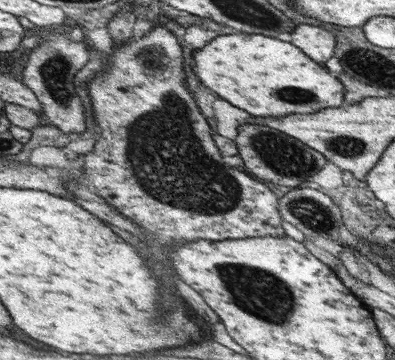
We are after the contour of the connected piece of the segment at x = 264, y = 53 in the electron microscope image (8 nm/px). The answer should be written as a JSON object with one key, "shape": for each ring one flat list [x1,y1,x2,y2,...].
{"shape":[[219,35,209,45,195,53,195,73,203,85,213,89,221,99,229,101,231,105,245,109,255,117,269,117,269,115,289,115,289,113,315,113,327,107,339,107,343,101,343,85,338,76,327,73,315,61,311,61,301,49,287,41,279,41,265,35]]}

